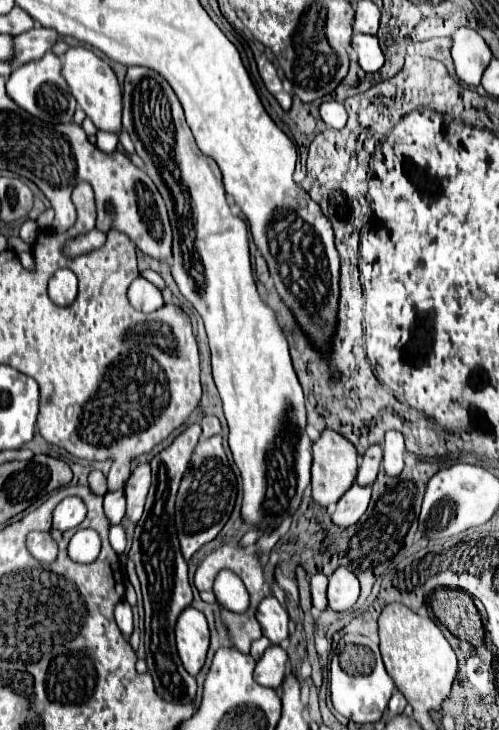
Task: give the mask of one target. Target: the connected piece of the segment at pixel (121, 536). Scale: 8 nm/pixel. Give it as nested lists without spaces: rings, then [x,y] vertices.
[[[110,524],[110,544],[116,554],[124,554],[126,550],[126,532],[120,524]]]

